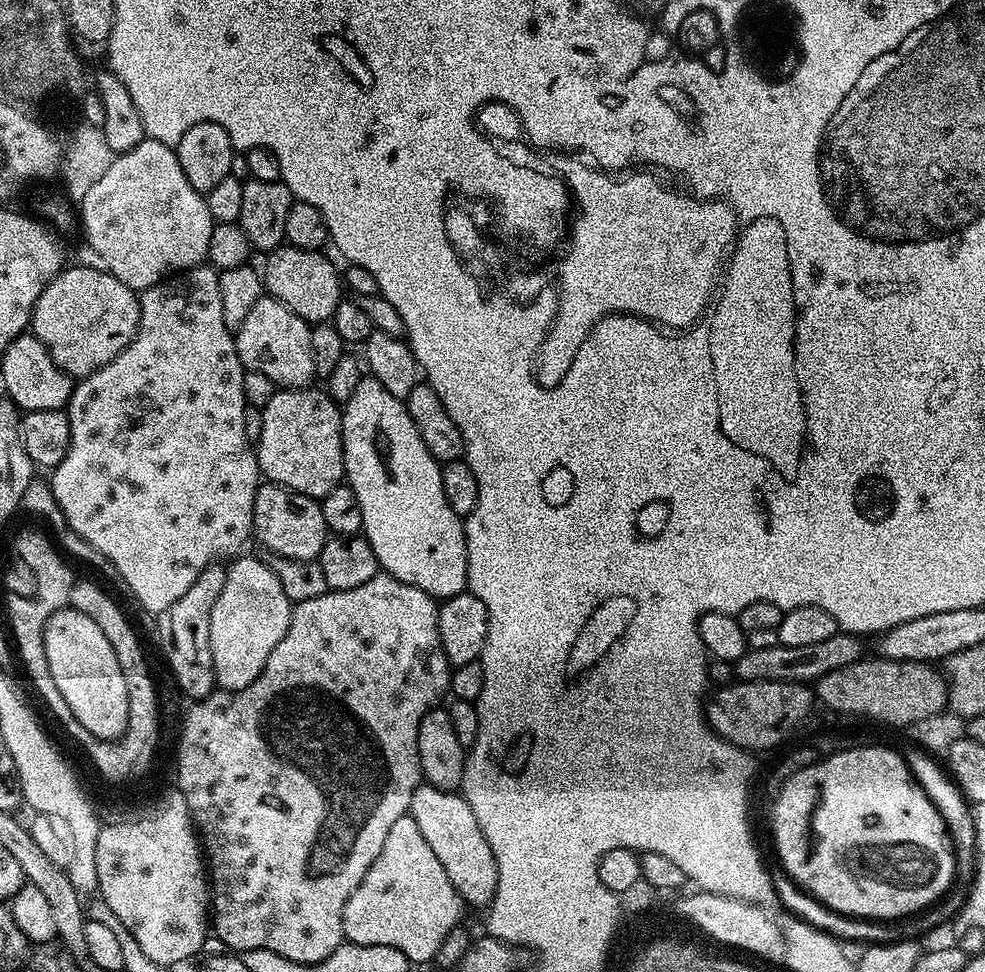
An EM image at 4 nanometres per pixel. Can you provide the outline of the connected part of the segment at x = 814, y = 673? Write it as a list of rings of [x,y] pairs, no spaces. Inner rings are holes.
[[[841,631],[834,638],[826,638],[826,642],[817,642],[811,646],[782,646],[779,642],[771,642],[765,648],[749,647],[742,658],[734,661],[734,672],[741,681],[773,680],[785,684],[803,684],[815,682],[830,674],[830,670],[838,670],[842,666],[850,666],[861,659],[861,637]]]

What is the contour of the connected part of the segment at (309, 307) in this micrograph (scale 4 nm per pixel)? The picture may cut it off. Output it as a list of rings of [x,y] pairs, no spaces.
[[[281,246],[267,253],[268,260],[262,267],[262,284],[267,295],[272,296],[282,306],[294,310],[298,318],[315,326],[331,321],[334,310],[342,299],[342,272],[324,257],[323,251],[311,252],[291,246]]]

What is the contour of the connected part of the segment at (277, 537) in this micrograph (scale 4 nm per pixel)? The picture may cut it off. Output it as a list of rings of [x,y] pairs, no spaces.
[[[271,482],[261,483],[256,491],[252,531],[255,539],[265,544],[268,552],[277,552],[279,556],[295,560],[316,560],[330,538],[326,518],[322,518],[319,499],[291,492]]]

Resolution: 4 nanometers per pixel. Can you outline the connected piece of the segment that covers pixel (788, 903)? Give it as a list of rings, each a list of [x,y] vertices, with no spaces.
[[[787,874],[772,876],[772,889],[776,892],[776,900],[784,903],[791,915],[811,924],[813,928],[819,928],[822,932],[827,932],[829,936],[839,938],[841,941],[865,940],[865,945],[873,944],[897,944],[903,940],[913,942],[919,941],[919,936],[924,936],[927,932],[932,932],[935,928],[940,928],[948,919],[955,917],[962,907],[961,897],[948,894],[939,901],[938,906],[929,906],[918,912],[911,912],[908,916],[898,916],[894,920],[874,920],[871,918],[857,918],[846,916],[842,912],[833,912],[826,905],[820,903],[815,896],[801,890],[796,881]]]

